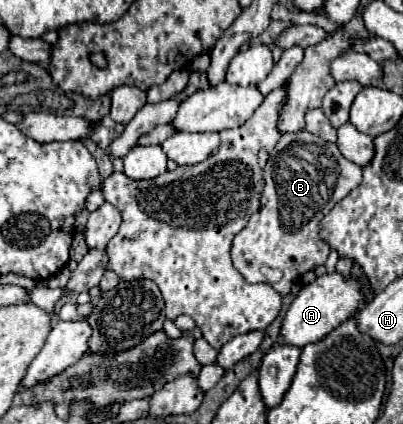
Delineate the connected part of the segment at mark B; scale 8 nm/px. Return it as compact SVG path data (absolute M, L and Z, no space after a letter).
M307 131L285 133L269 153L267 165L263 169L265 189L261 193L261 209L255 215L251 215L247 227L233 239L233 267L245 277L247 283L268 282L281 297L289 295L291 285L297 277L301 277L307 271L313 271L317 265L323 265L327 261L331 247L319 237L321 219L331 211L331 207L337 201L341 201L353 187L361 183L361 173L361 167L345 159L335 143L323 141L321 137L315 137Z

